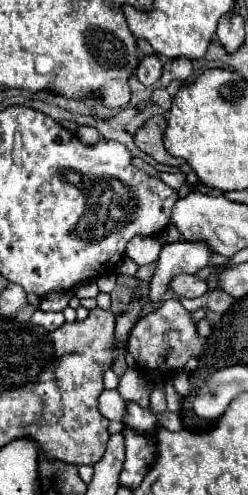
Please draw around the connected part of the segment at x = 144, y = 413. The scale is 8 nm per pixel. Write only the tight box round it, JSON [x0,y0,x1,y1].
[125,402,157,432]

